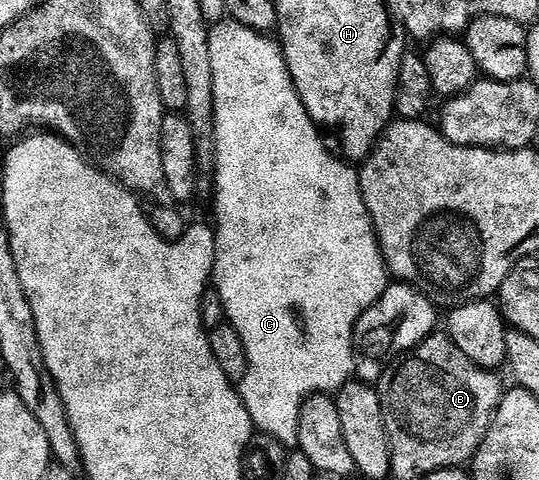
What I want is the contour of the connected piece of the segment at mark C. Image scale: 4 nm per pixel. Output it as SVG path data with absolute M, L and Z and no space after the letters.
M220 22L211 29L209 58L213 58L213 98L215 99L215 182L213 185L213 201L215 200L215 220L213 219L213 227L215 229L215 271L213 273L213 288L214 291L218 292L221 302L225 306L225 314L227 315L226 323L233 325L237 330L237 334L241 334L241 342L245 342L245 354L249 354L249 370L237 387L239 389L239 397L243 399L245 406L249 410L249 418L251 419L252 425L254 425L262 435L277 438L286 448L291 450L299 443L299 419L301 418L301 410L303 409L304 402L311 396L338 393L339 389L345 387L352 379L355 371L353 346L354 327L357 324L357 320L381 298L383 292L389 285L389 273L387 271L387 263L385 263L383 255L381 254L379 239L375 237L375 223L371 220L369 210L365 206L365 198L361 194L358 171L356 171L346 159L338 158L339 160L335 160L334 154L323 145L323 140L319 137L320 129L305 110L305 106L301 102L301 98L295 89L295 83L291 80L291 75L287 69L287 60L283 57L283 49L274 39L272 39L273 41L270 39L272 39L270 35L234 22Z

